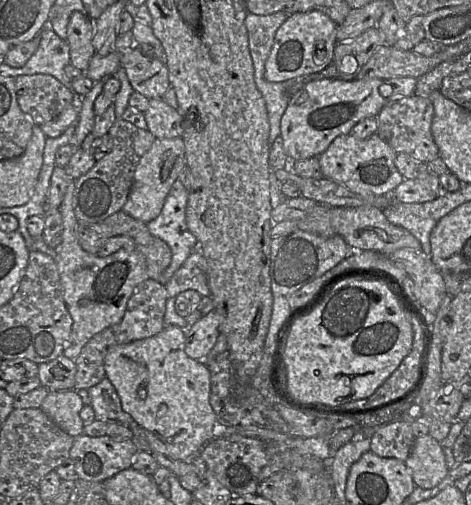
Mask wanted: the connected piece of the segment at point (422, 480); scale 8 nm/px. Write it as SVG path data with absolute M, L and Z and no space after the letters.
M429 434L415 438L405 464L415 487L422 489L436 487L449 472L443 447Z

